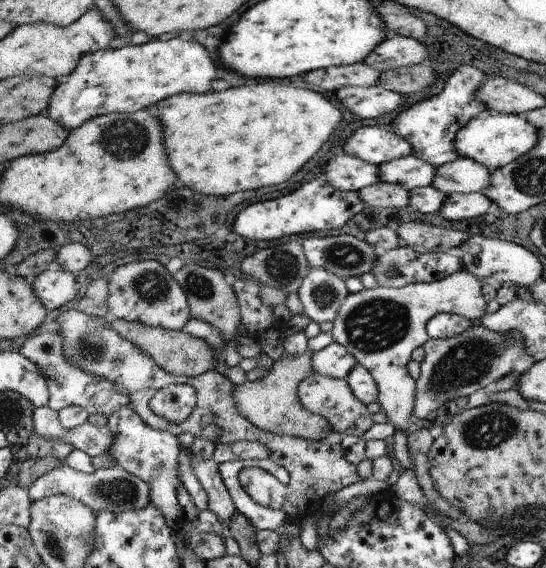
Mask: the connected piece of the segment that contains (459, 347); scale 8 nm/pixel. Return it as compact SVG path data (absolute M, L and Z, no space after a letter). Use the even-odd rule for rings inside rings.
M480 322L451 338L429 338L423 348L425 357L421 362L420 376L415 381L413 415L430 421L434 421L436 411L448 401L469 396L510 375L514 371L514 363L529 355L524 338L509 340L508 332L489 330Z

